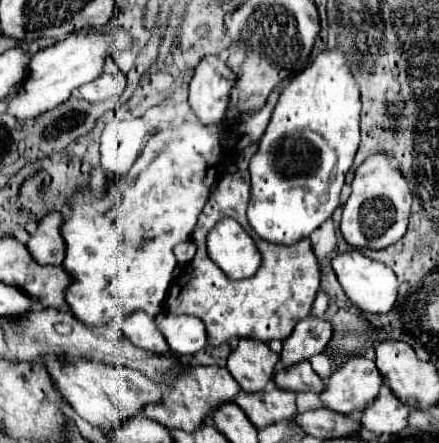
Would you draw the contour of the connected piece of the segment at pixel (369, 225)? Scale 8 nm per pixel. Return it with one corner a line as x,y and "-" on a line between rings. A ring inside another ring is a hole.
370,155
358,169
352,181
352,193
342,211
340,231
346,243
352,247
366,247
366,249
384,249
402,239
408,227
410,203
412,195
408,191
406,179
400,175
398,169
390,167
388,155

